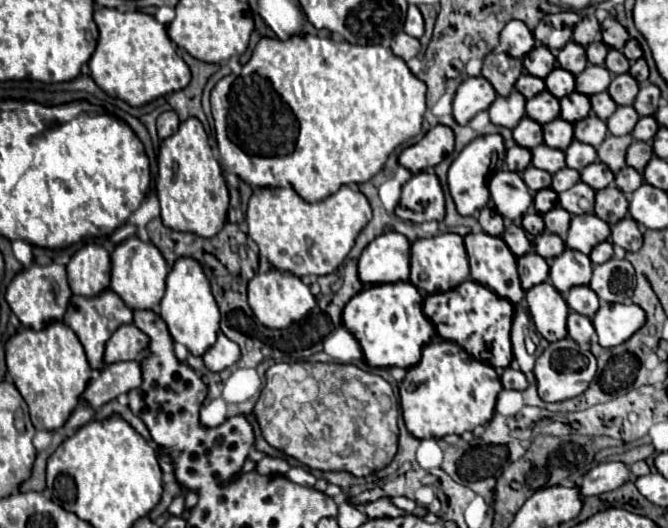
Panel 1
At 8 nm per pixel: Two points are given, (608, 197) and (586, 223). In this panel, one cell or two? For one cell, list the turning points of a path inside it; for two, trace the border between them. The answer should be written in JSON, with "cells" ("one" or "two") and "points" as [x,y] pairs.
{"cells":"two","points":[[594,213],[599,218],[602,218],[605,222],[607,222],[607,224],[611,228]]}

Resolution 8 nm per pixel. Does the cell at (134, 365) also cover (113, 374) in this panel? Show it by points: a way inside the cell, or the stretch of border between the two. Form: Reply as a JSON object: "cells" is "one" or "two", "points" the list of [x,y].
{"cells":"one","points":[[126,377]]}

